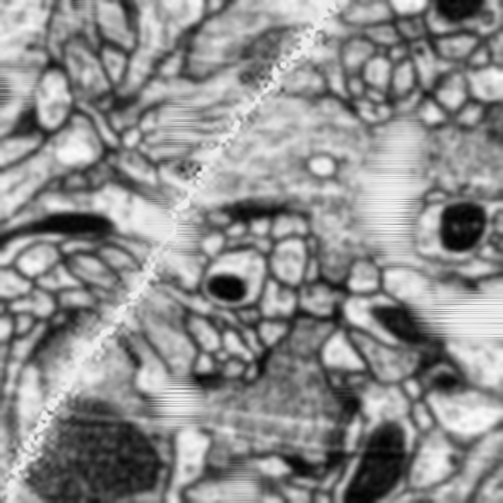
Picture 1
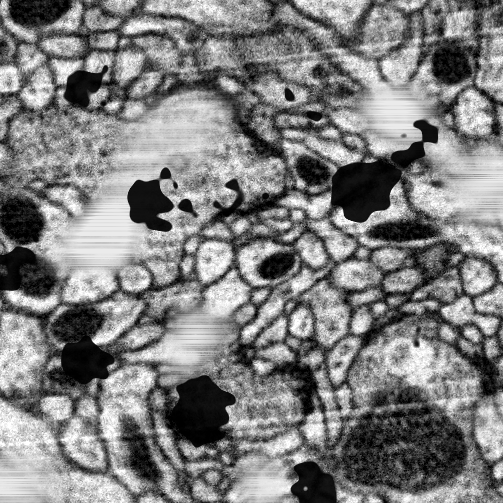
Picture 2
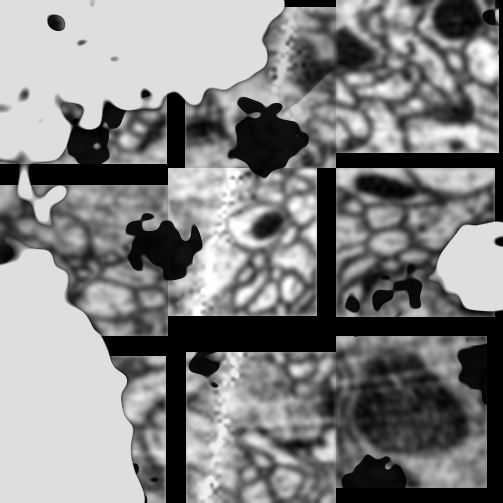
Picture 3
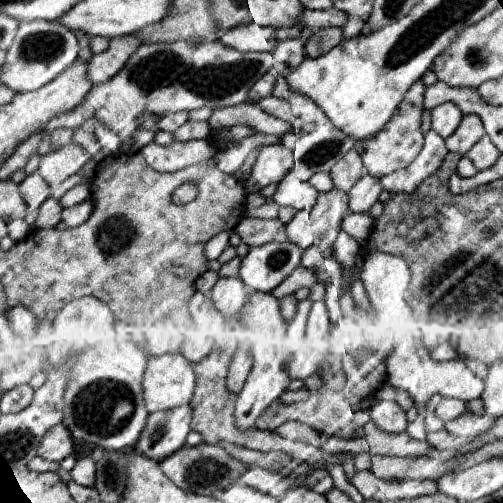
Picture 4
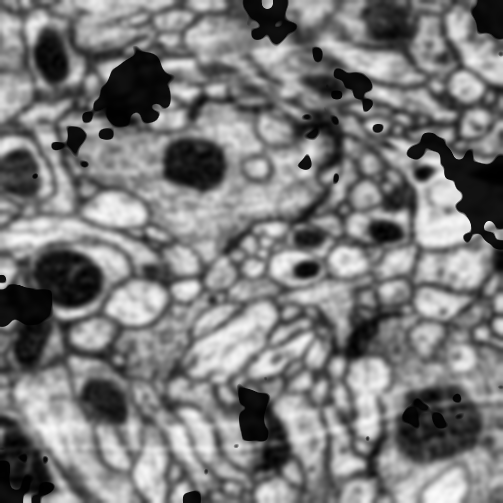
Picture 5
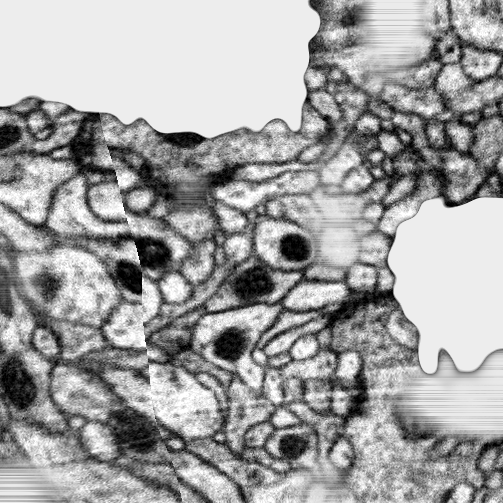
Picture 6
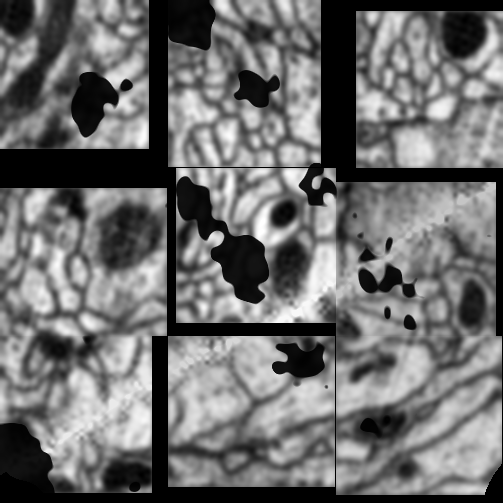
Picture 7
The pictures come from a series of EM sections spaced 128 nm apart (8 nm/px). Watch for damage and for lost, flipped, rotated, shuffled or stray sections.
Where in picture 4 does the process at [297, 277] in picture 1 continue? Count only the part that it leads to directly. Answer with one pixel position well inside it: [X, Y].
[229, 295]

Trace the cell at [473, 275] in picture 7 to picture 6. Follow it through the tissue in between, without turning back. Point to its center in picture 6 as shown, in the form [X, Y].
[299, 445]

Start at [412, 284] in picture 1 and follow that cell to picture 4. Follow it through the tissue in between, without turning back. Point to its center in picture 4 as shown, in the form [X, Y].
[170, 382]

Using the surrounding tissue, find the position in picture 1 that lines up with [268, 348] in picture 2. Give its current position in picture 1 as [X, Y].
[241, 366]

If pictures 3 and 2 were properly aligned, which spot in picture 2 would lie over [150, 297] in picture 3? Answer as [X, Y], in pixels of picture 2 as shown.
[138, 280]

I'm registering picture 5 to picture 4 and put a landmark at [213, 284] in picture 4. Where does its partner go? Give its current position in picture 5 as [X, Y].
[242, 256]

